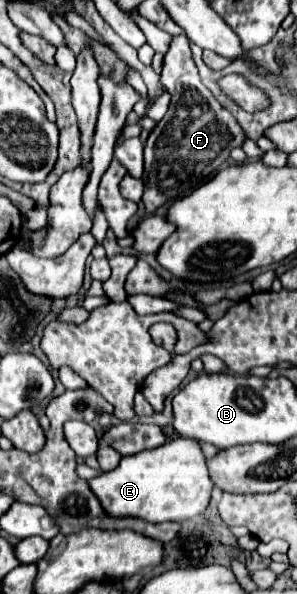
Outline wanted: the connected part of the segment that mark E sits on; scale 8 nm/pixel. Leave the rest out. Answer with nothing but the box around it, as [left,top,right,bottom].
[87,438,211,522]

